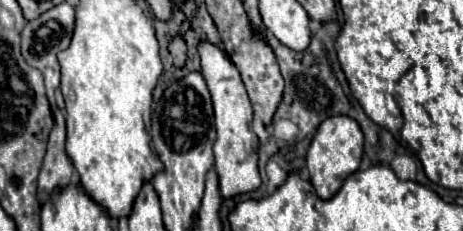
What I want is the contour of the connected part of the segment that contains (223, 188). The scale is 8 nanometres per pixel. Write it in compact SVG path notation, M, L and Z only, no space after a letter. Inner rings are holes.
M210 41L198 43L202 75L208 83L214 103L214 117L216 117L216 171L220 177L220 193L224 199L234 197L244 191L254 191L260 187L260 173L258 173L258 137L252 129L252 105L246 93L246 87L240 79L238 69L228 59L228 55Z

